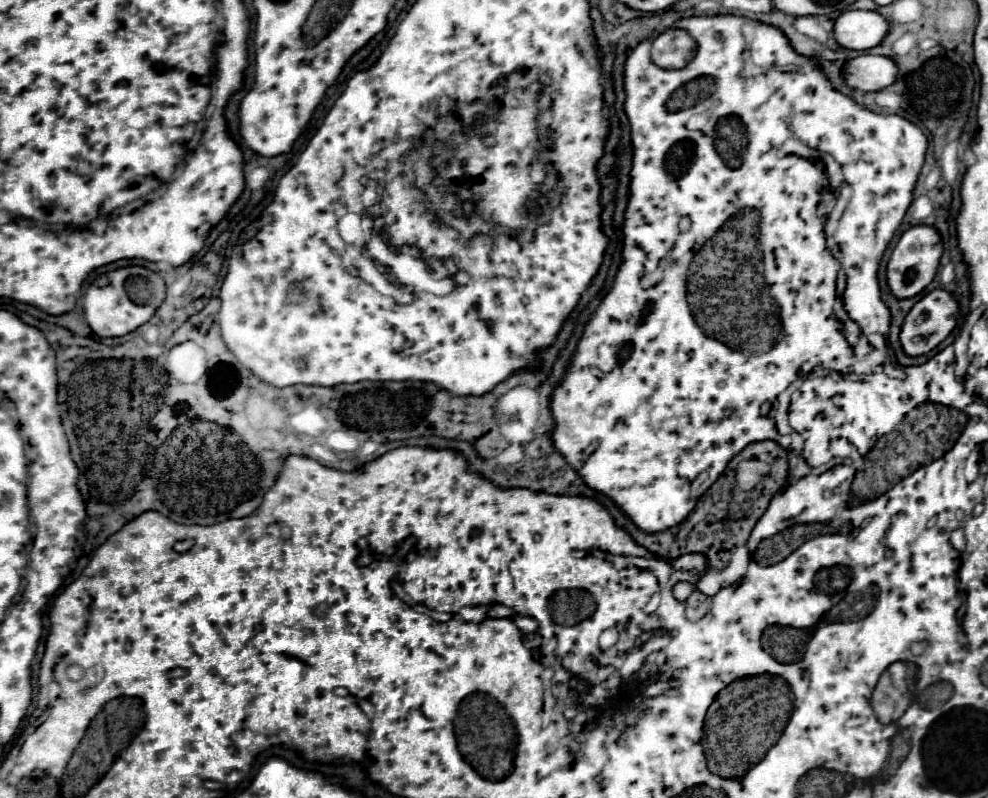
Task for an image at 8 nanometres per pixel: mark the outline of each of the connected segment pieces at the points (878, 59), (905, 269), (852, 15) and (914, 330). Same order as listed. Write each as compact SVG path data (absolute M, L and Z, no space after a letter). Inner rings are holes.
M863 54L849 60L843 68L843 76L851 88L861 88L863 92L879 92L891 86L897 78L897 64L887 56Z
M917 224L905 230L887 264L887 280L891 292L897 298L911 298L919 294L923 288L927 288L933 282L941 256L943 256L943 242L937 228L929 224Z
M849 10L835 20L833 32L843 48L869 50L889 34L889 22L871 10Z
M935 288L935 290L927 292L905 316L905 324L903 324L901 336L899 336L903 350L909 356L919 356L919 354L933 350L937 344L941 344L951 334L951 330L957 324L957 316L959 316L959 302L951 292L947 292L943 288Z

